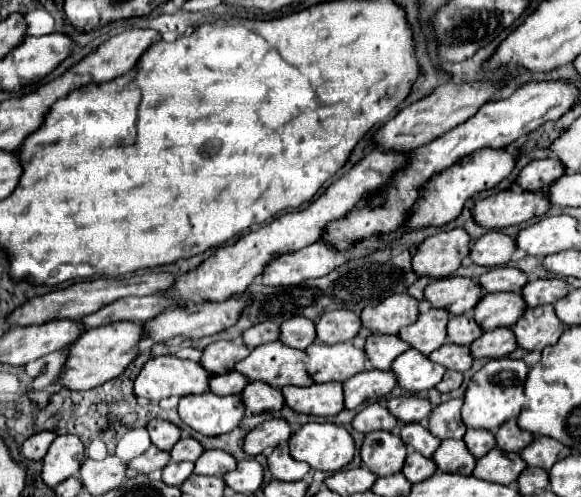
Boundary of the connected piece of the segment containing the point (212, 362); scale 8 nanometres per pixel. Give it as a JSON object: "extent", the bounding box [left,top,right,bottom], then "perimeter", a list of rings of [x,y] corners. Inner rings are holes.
{"extent":[200,341,250,375],"perimeter":[[[216,341],[204,349],[200,363],[210,375],[222,375],[234,371],[234,365],[250,355],[250,349],[240,341]]]}

